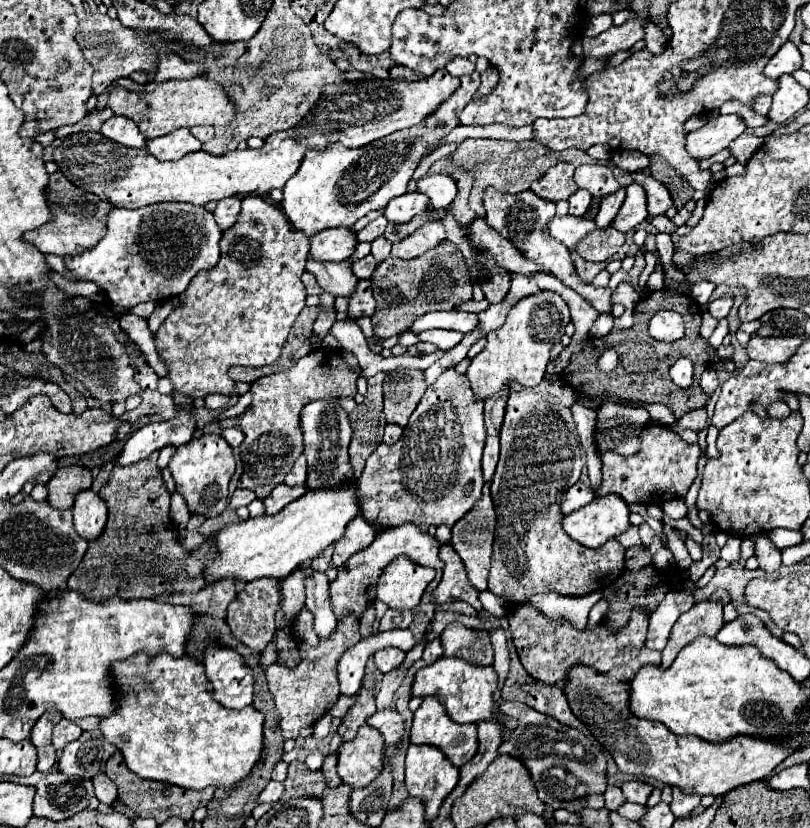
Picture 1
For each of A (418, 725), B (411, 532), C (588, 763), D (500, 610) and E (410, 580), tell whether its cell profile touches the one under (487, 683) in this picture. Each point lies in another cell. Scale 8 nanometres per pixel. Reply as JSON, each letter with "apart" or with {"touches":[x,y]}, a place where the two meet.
{"A":{"touches":[447,712]},"B":"apart","C":{"touches":[510,718]},"D":"apart","E":"apart"}

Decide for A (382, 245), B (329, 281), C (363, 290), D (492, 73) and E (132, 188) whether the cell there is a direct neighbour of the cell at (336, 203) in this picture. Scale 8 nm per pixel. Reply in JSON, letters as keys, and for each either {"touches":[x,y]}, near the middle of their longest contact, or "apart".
{"A":"apart","B":"apart","C":"apart","D":{"touches":[478,87]},"E":{"touches":[370,141]}}

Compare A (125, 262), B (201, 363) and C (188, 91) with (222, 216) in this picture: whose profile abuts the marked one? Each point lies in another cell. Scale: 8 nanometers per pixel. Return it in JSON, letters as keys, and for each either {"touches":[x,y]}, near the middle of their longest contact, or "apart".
{"A":{"touches":[217,222]},"B":{"touches":[238,217]},"C":"apart"}

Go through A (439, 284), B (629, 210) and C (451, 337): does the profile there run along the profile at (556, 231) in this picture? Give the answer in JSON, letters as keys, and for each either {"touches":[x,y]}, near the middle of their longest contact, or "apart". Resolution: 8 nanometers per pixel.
{"A":"apart","B":"apart","C":"apart"}

